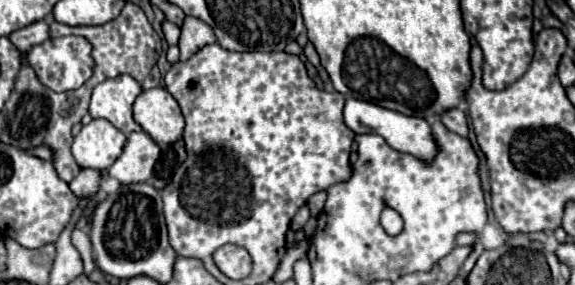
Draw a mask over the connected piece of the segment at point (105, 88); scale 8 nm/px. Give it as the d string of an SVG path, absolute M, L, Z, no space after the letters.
M119 75L107 79L93 89L89 115L93 119L107 119L125 135L139 131L139 123L133 119L133 103L141 93L141 85L131 75Z

